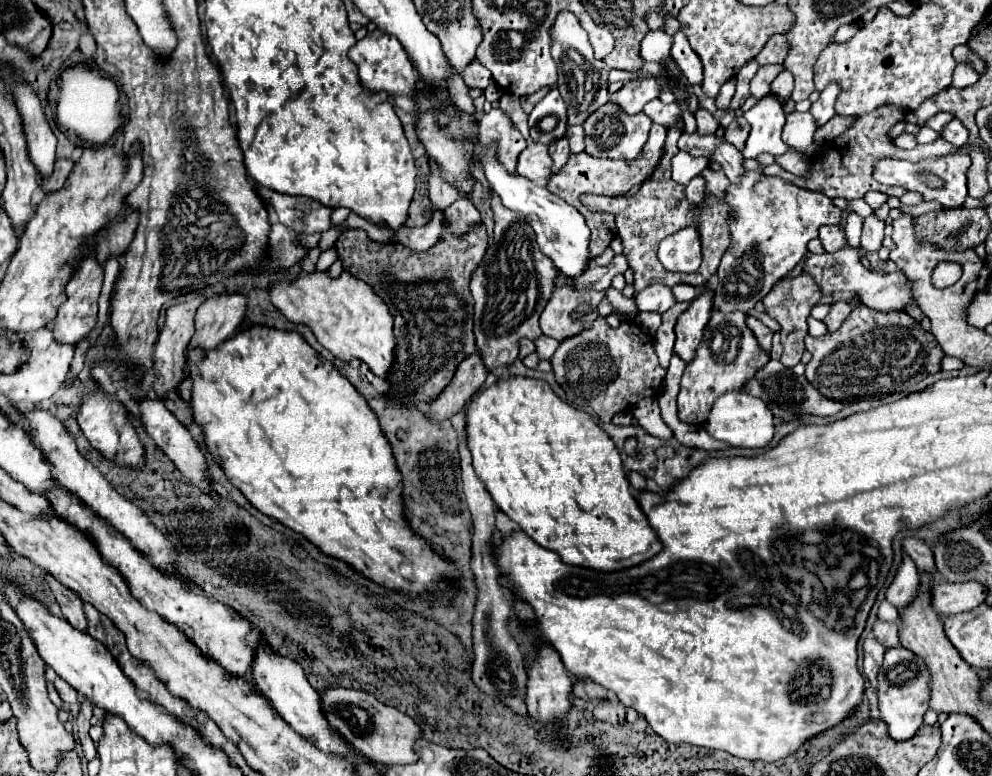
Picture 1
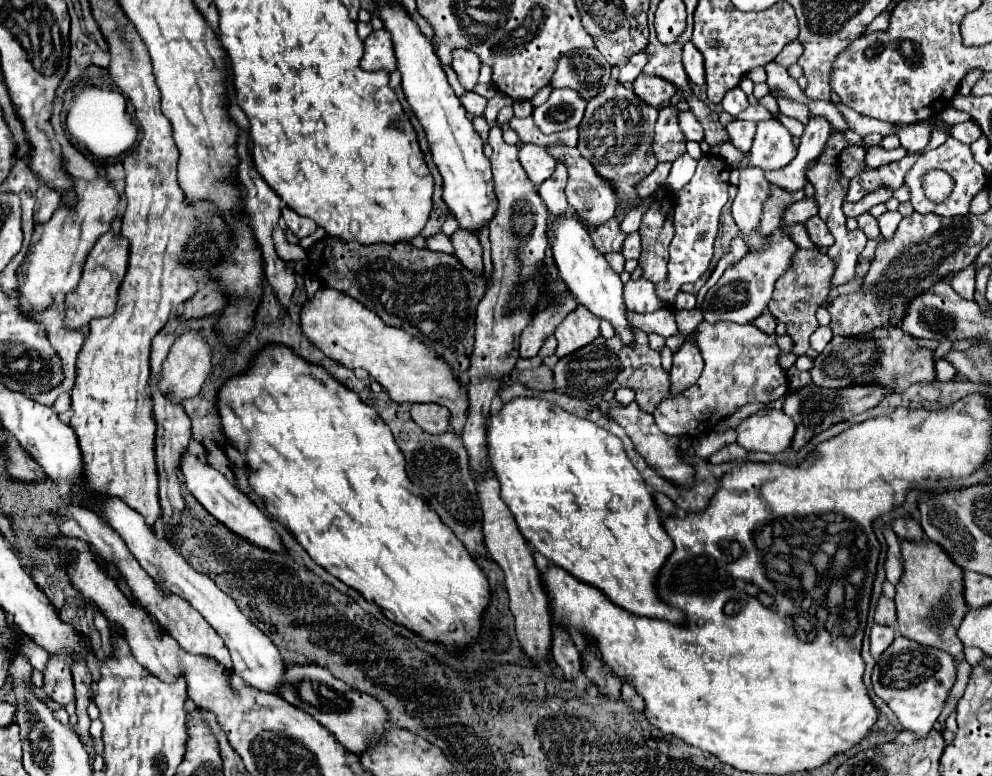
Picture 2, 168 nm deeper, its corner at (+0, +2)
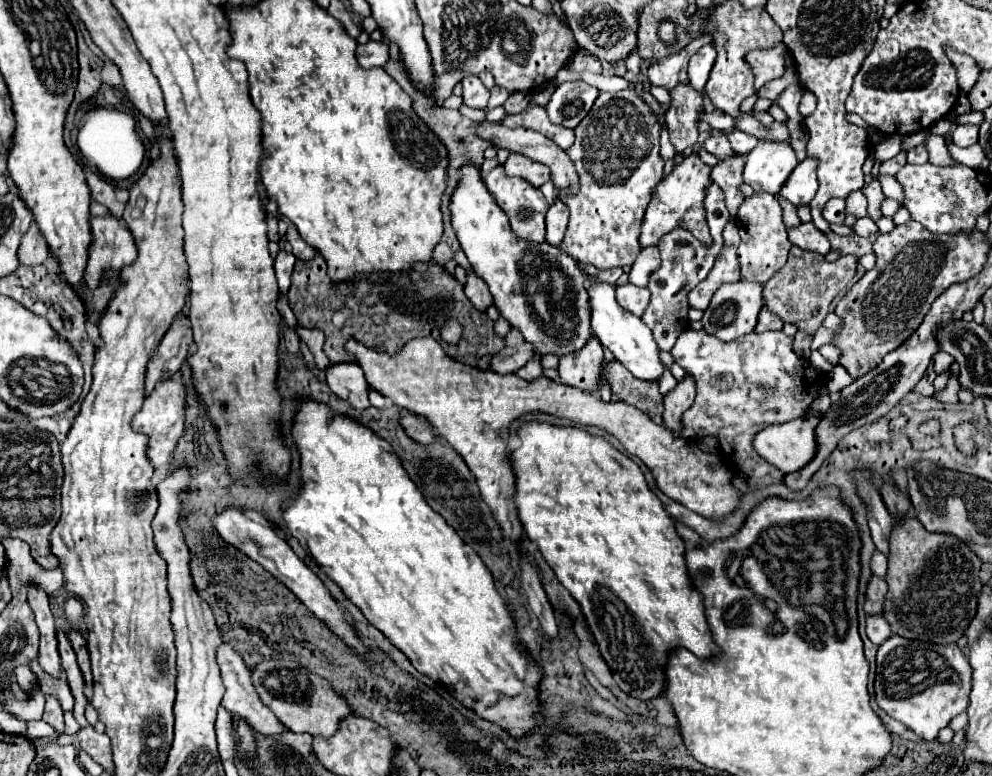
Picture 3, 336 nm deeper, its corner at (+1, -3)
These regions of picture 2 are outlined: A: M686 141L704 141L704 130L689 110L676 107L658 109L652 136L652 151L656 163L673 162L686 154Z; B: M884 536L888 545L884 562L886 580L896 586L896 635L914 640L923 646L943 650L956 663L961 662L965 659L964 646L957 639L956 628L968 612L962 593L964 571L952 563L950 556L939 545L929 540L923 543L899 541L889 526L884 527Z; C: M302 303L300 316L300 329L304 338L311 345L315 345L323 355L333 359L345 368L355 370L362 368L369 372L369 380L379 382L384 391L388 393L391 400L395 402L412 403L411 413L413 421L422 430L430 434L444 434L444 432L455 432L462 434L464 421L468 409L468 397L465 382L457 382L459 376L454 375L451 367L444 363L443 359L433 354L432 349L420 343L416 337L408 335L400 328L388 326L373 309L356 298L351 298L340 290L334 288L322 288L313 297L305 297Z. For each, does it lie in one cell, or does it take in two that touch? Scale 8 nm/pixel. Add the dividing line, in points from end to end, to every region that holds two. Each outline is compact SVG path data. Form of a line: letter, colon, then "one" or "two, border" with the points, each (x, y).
A: two, border (678, 110), (675, 113), (678, 128), (685, 141)
B: two, border (902, 541), (900, 543), (900, 553), (903, 572), (896, 585)
C: two, border (412, 403), (433, 401), (444, 405), (450, 411), (452, 430)

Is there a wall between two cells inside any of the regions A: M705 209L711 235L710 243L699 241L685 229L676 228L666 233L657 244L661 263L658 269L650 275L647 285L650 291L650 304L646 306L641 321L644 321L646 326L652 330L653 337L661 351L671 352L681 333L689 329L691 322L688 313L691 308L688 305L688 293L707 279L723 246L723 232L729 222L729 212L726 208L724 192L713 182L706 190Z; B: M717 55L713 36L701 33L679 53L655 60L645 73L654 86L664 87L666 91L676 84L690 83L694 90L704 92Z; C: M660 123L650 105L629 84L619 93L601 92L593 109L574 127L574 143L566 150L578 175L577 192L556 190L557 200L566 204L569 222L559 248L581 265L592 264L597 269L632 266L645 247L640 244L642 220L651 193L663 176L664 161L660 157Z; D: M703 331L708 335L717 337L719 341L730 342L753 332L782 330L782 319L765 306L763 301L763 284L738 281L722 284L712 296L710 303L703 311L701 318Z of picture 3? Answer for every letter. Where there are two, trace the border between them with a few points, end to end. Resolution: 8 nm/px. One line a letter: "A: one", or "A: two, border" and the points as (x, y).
A: one
B: two, border (712, 44), (705, 44), (688, 61), (686, 74), (689, 82)
C: one
D: two, border (764, 306), (759, 310), (757, 321), (753, 328), (754, 331)

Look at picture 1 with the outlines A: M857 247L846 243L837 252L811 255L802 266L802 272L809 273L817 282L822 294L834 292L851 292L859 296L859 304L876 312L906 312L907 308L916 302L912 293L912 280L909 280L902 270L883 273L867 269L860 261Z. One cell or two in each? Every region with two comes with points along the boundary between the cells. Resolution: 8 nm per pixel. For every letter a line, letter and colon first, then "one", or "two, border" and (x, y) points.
A: one

